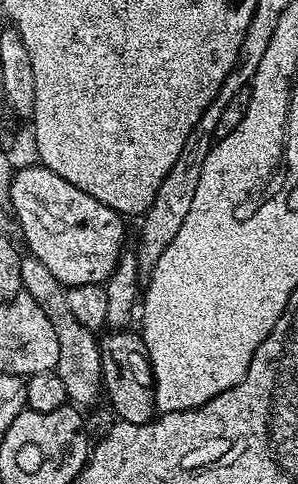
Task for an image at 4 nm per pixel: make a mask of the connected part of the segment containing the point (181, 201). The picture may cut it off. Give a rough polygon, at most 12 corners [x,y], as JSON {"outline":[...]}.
{"outline":[[205,134],[187,136],[142,217],[134,254],[149,275],[199,188]]}

